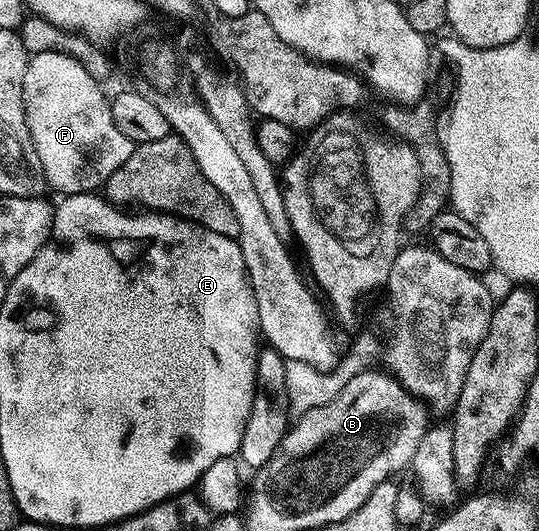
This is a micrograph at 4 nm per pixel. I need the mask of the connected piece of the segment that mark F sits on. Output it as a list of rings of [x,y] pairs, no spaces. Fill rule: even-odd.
[[[31,55],[27,70],[25,117],[48,184],[63,197],[98,192],[136,149],[136,144],[117,129],[108,96],[103,96],[104,88],[67,55]],[[39,70],[51,71],[51,75],[35,75]]]

